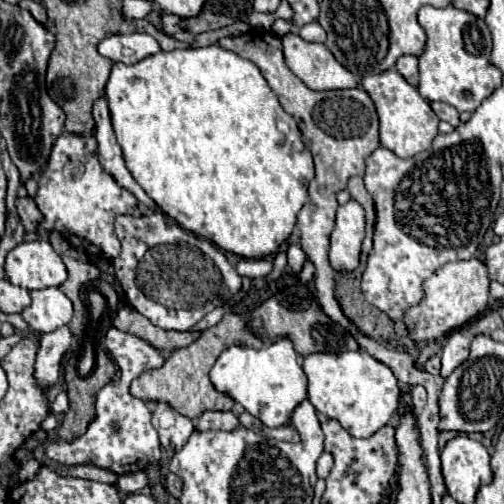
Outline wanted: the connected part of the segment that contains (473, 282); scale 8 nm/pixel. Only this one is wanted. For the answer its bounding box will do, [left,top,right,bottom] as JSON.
[405,259,489,341]

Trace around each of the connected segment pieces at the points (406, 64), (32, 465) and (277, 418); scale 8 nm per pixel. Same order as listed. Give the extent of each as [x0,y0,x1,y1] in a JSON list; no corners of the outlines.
[[397,55,419,87],[17,459,41,482],[211,337,307,427]]

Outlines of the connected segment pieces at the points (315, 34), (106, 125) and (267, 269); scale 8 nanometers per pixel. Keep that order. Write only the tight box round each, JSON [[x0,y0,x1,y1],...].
[[299,21,325,43],[93,97,155,207],[237,259,273,279]]

